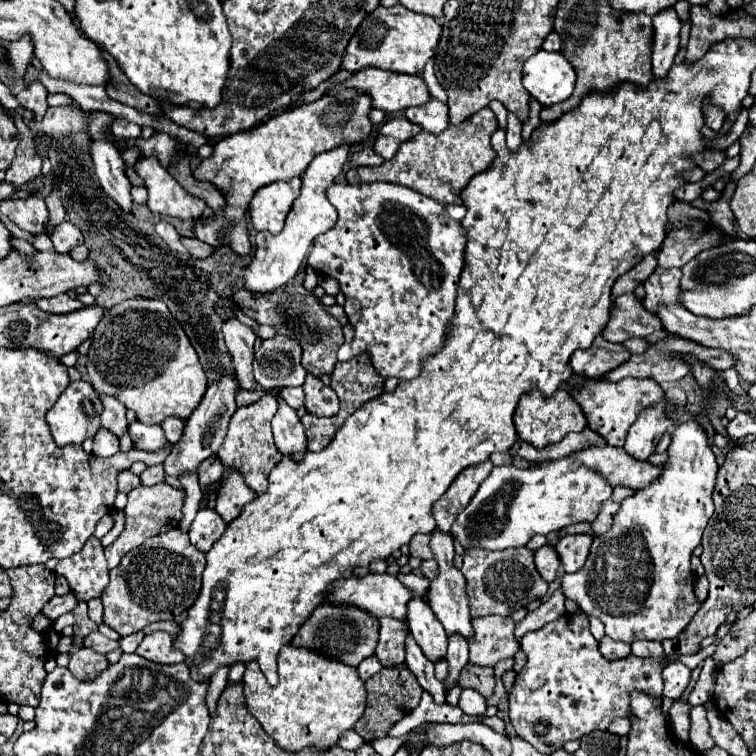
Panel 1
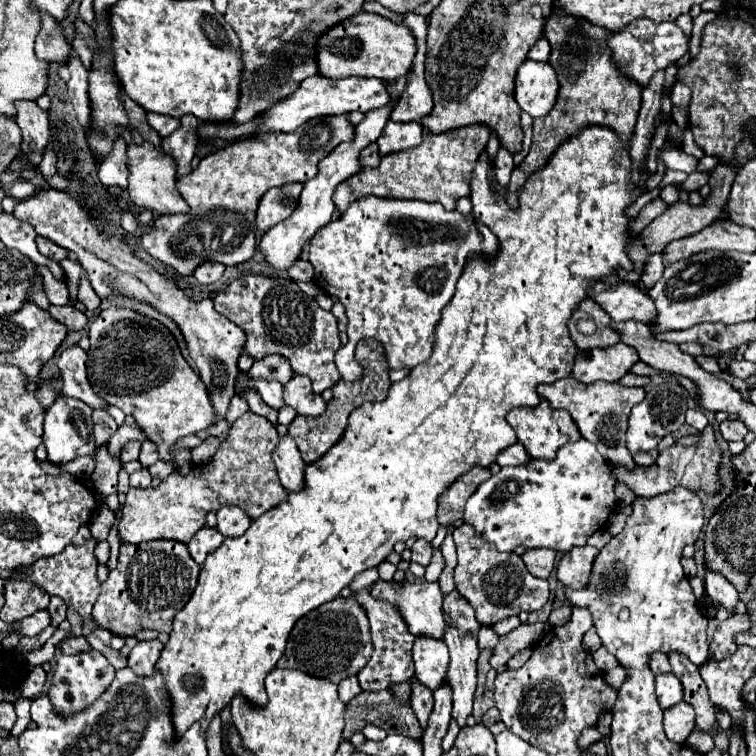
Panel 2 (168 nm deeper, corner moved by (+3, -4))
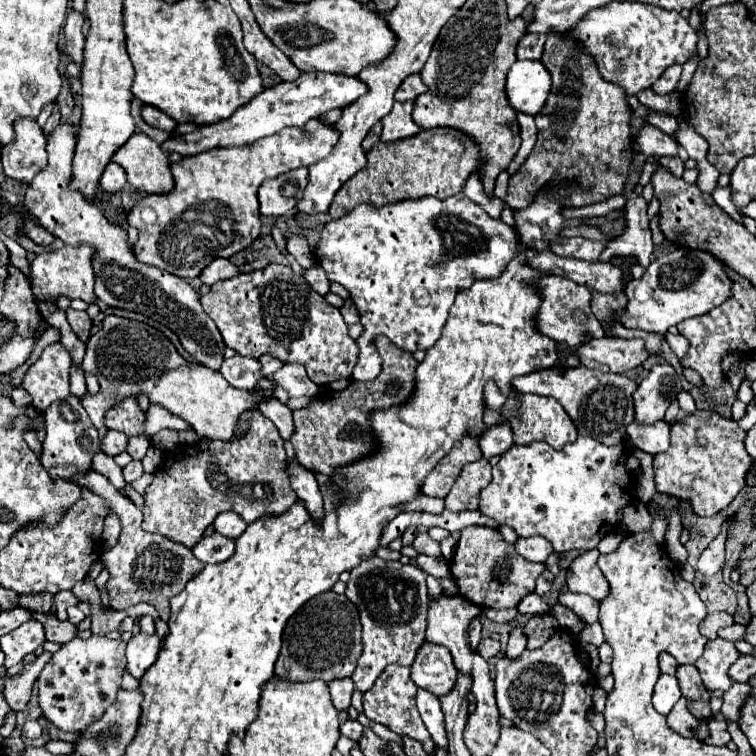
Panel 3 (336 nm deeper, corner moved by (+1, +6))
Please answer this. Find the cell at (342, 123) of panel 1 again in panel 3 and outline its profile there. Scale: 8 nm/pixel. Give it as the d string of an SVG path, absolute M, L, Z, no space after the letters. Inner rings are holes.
M314 118L302 128L286 128L274 136L240 148L212 148L194 156L186 156L180 162L172 164L176 190L166 196L148 194L140 198L128 214L128 224L138 230L138 240L134 244L136 258L180 278L196 278L214 258L230 258L236 252L248 248L260 236L260 212L256 196L260 184L266 178L276 178L278 174L284 174L288 170L320 162L332 152L338 136L340 132L332 124L326 124L322 118Z

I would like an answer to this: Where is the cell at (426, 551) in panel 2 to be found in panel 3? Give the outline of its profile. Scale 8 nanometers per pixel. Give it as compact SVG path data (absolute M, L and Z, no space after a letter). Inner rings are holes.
M418 534L414 540L414 548L418 554L426 554L426 556L434 556L434 558L440 556L438 542L434 542L428 534Z

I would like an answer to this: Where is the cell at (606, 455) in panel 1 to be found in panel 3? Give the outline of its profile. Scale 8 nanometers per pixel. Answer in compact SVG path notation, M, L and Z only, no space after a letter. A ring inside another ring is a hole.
M698 410L684 420L696 420L696 428L686 422L672 424L670 448L654 456L656 488L680 500L690 500L698 516L712 516L726 508L744 486L752 464L750 454L744 450L746 432L734 420L726 420L712 410Z

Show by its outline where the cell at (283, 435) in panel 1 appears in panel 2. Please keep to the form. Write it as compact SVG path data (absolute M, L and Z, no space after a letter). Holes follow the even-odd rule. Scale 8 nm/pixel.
M290 436L282 438L274 450L274 464L280 476L280 484L288 492L298 492L304 488L304 460Z

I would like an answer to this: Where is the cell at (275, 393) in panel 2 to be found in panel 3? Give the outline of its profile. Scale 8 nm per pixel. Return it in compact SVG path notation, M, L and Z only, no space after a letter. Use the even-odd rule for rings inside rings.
M234 356L226 358L226 362L220 368L220 374L228 380L230 386L242 388L242 390L254 390L262 376L262 364L254 358L246 356Z

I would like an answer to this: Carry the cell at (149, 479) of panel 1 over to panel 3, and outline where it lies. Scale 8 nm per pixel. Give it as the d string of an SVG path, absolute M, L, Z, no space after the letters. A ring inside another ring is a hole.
M132 460L128 466L124 466L124 478L126 478L126 482L134 482L142 474L144 474L144 470L142 470L142 462L140 460Z

